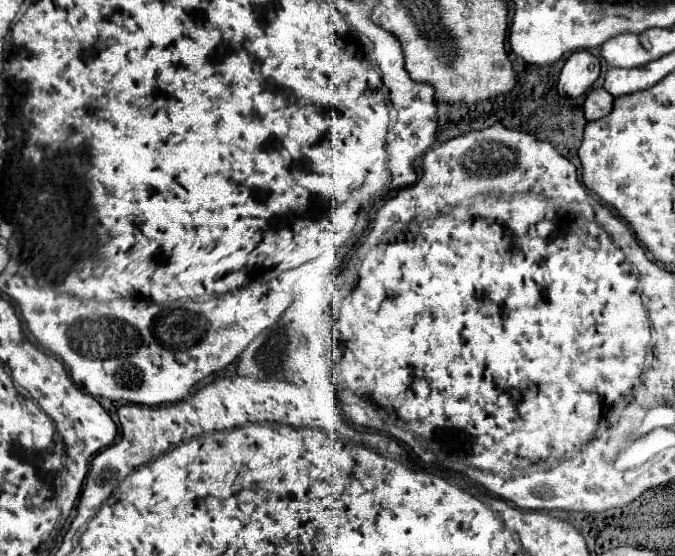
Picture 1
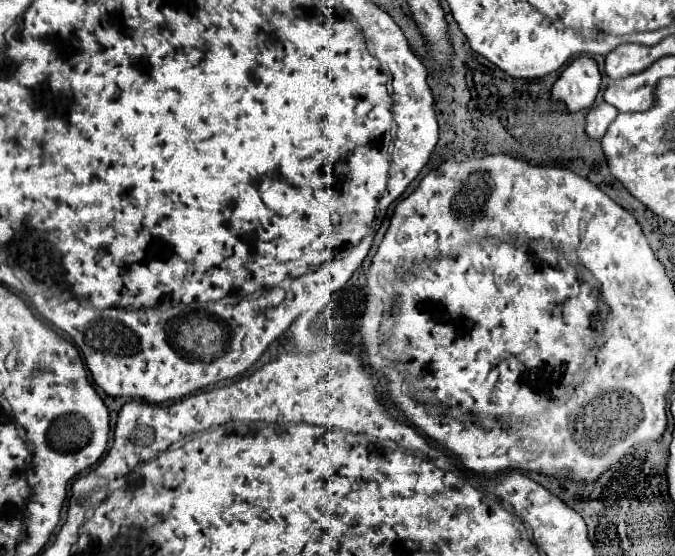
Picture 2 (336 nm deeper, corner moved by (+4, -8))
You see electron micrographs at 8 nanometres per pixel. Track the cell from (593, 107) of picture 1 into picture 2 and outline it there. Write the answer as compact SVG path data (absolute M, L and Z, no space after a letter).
M602 103L598 107L592 107L586 115L586 133L592 139L600 139L606 129L610 127L610 123L616 119L616 109L612 109L612 105Z

